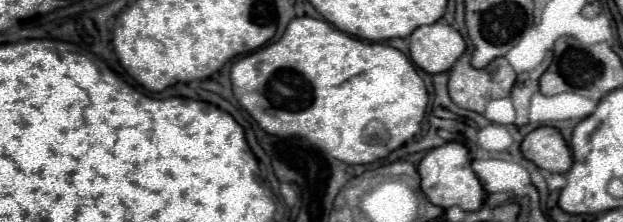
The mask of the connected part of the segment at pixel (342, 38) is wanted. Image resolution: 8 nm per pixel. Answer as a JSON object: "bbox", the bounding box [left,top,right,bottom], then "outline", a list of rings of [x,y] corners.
{"bbox":[230,16,428,164],"outline":[[[310,16],[294,18],[278,42],[238,58],[230,80],[234,98],[264,132],[280,138],[308,138],[322,152],[346,164],[370,164],[406,144],[420,132],[428,106],[424,82],[400,50],[388,44],[362,42],[336,30],[326,20]]]}

